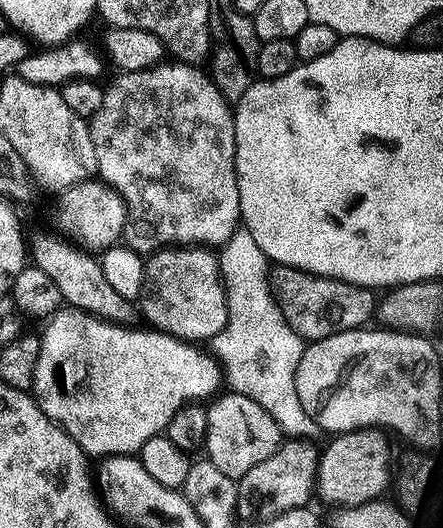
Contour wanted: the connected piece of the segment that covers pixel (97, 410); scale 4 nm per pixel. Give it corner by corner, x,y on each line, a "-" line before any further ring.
68,307
58,309
44,325
45,330
39,333
41,346
37,348
37,362
33,364
32,396
38,407
64,433
71,435
90,458
136,454
147,439
164,430
181,401
193,401
196,397
209,399
222,388
223,378
217,363
210,356
204,357
196,344
181,342
177,338
180,336
172,332
112,325
81,309

